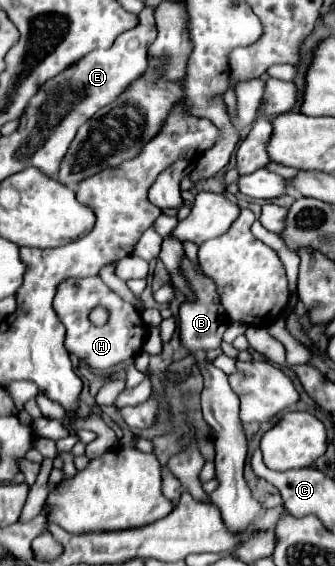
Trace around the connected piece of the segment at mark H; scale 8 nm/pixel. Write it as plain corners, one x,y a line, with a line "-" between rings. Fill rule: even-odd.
81,278
61,282
53,300
53,308
63,326
67,328
65,348
73,352
79,360
85,360
95,370
107,370
115,368
117,364
129,362
141,352
143,342
147,338
149,328
143,324
139,310
133,308
131,304
125,304
117,294
113,294
113,290
107,288
101,278
-
93,306
105,306
111,312
105,326
95,326
89,322
89,312

